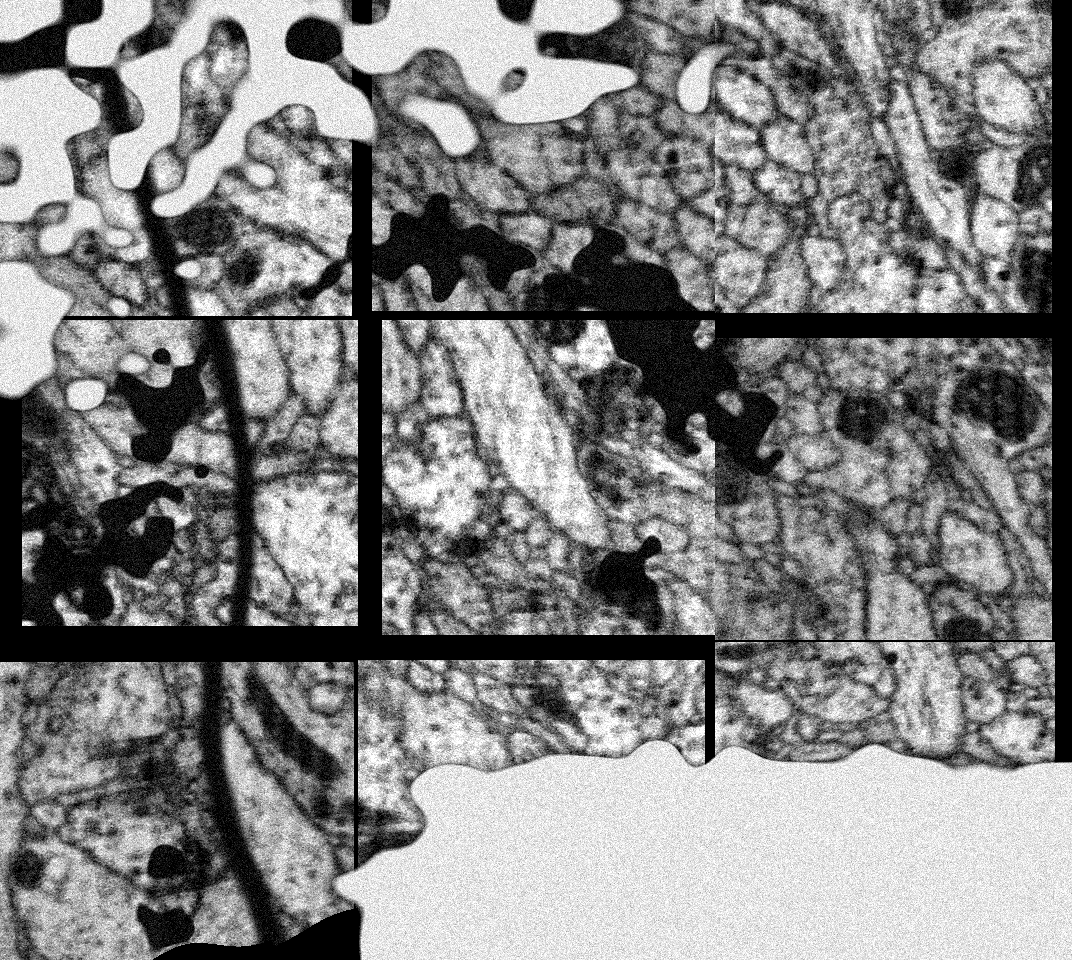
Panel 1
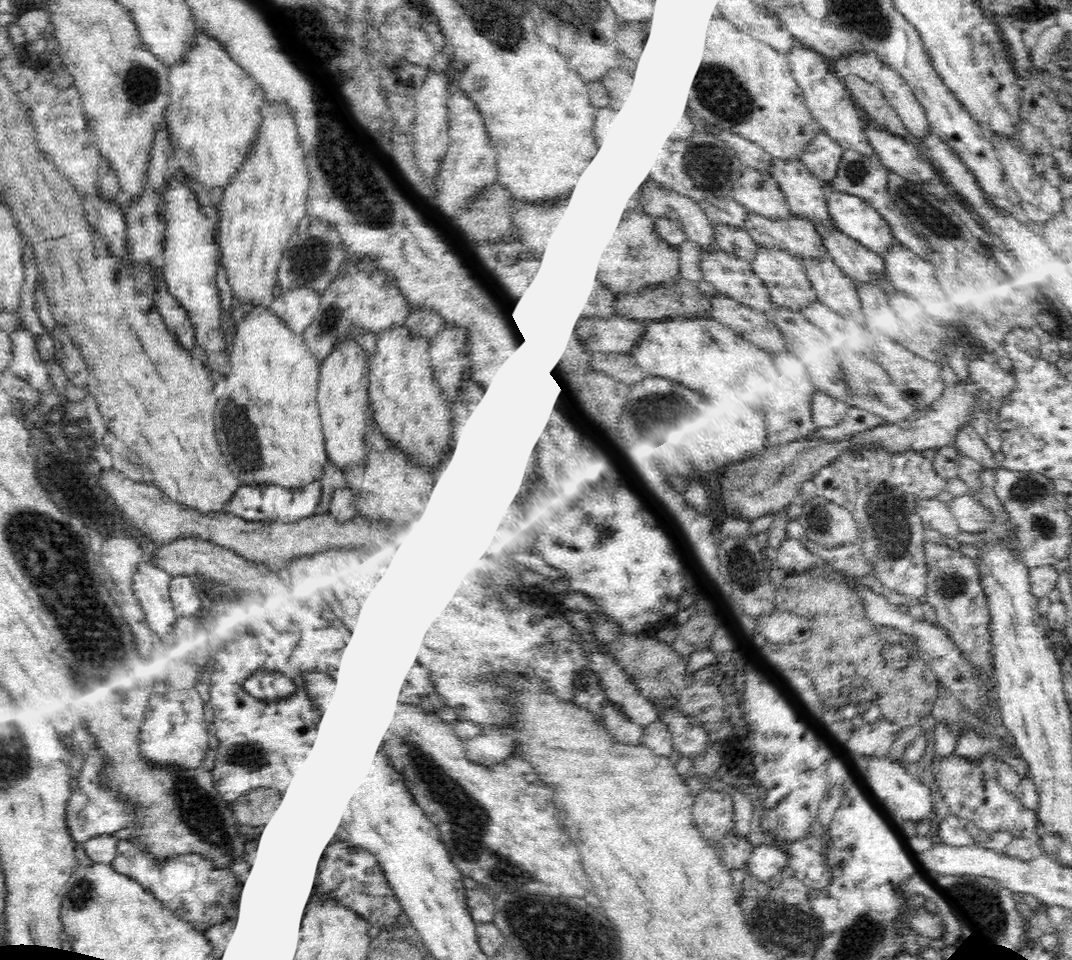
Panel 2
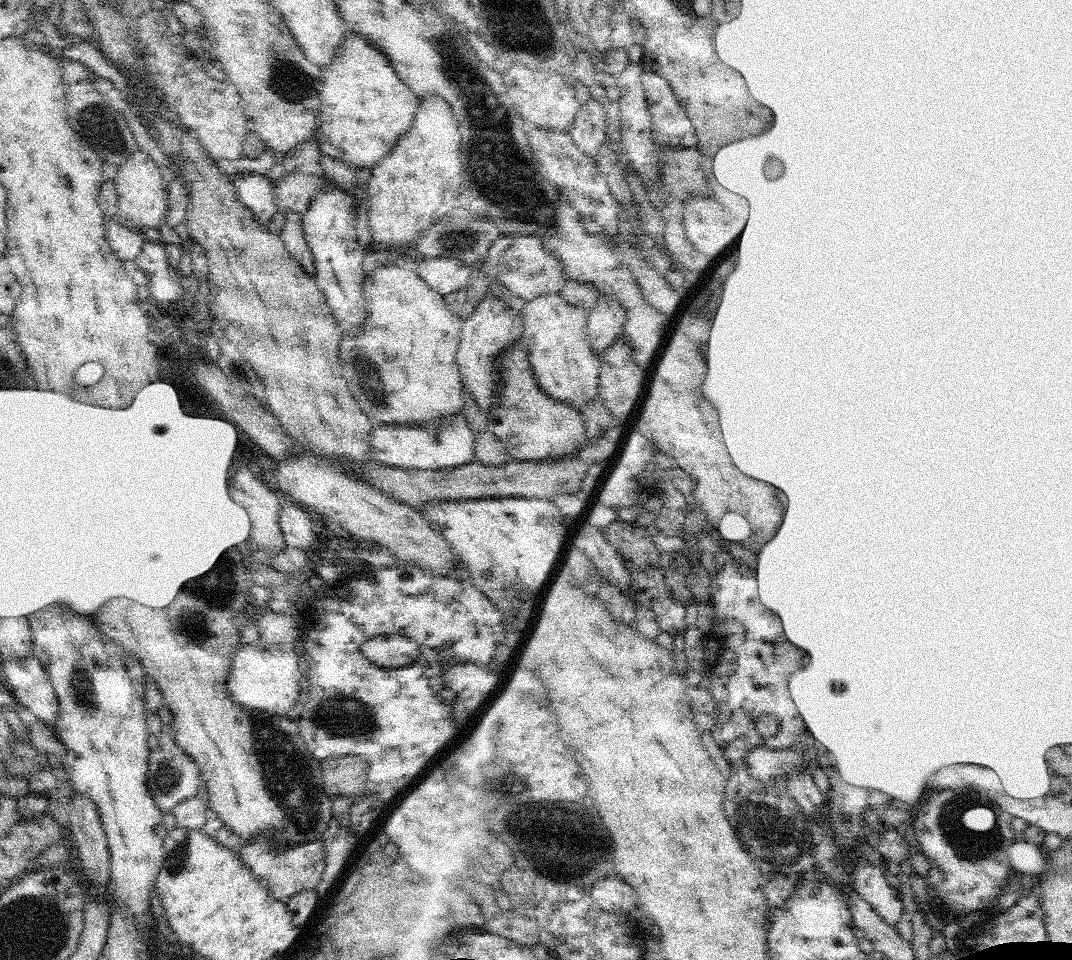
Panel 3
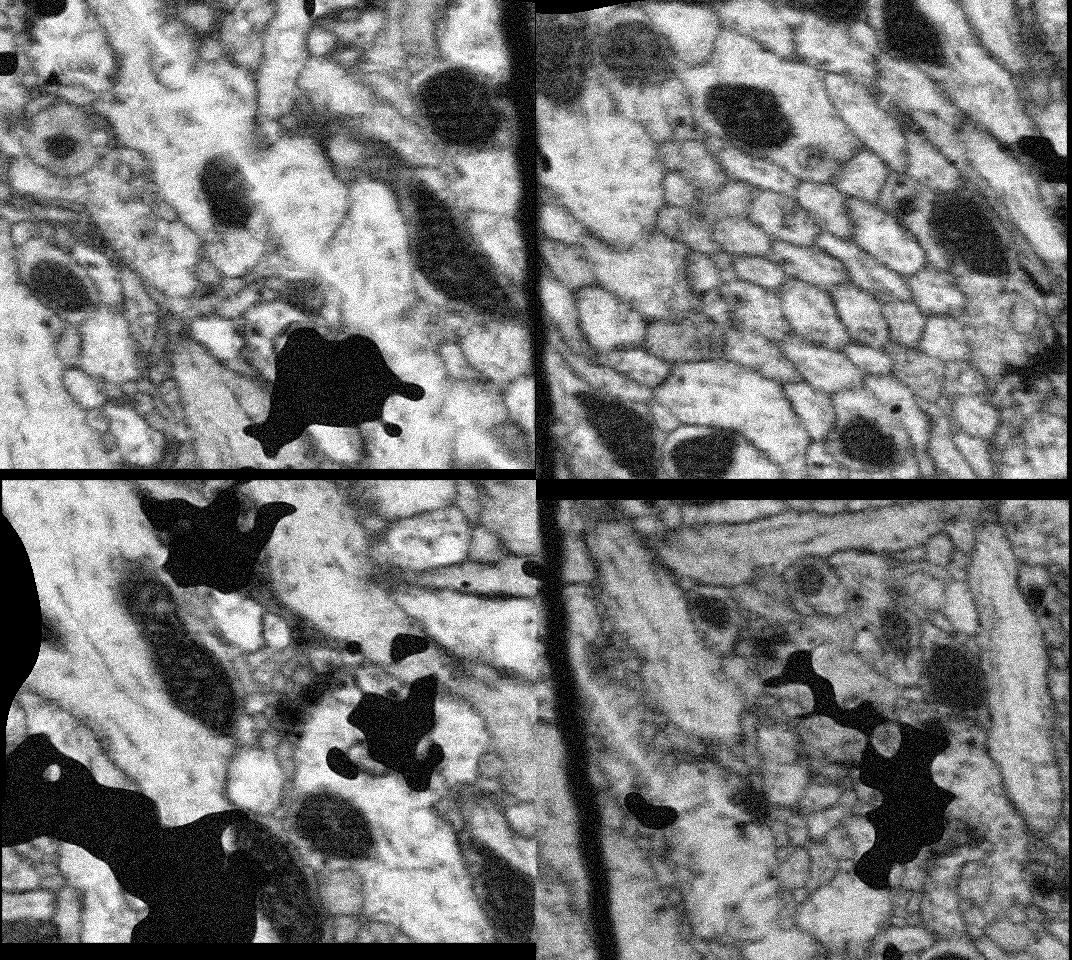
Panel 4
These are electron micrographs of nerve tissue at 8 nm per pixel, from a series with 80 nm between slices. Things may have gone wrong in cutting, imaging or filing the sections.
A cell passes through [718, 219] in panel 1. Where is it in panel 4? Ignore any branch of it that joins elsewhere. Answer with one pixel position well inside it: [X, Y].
[868, 360]

